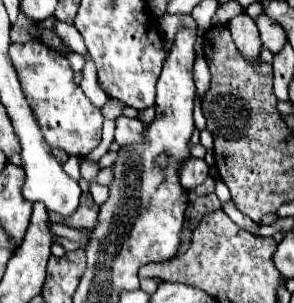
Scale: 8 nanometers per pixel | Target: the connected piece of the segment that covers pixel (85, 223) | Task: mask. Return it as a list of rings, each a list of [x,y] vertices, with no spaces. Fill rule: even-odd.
[[[82,193],[80,205],[78,205],[76,213],[70,215],[70,221],[62,221],[62,217],[58,217],[56,213],[50,215],[50,221],[52,223],[62,223],[62,225],[68,225],[68,227],[74,227],[74,229],[90,229],[92,231],[94,225],[96,225],[96,217],[98,217],[98,207],[92,201],[92,195]]]

